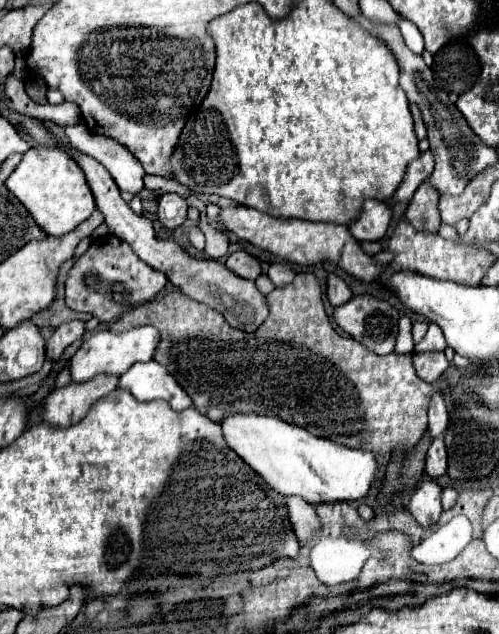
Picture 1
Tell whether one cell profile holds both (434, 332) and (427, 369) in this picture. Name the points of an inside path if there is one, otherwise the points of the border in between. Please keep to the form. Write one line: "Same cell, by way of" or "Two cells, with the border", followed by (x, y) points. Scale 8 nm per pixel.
Two cells, with the border (414, 352), (425, 353), (437, 350), (445, 351)

